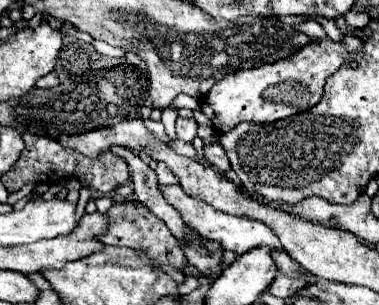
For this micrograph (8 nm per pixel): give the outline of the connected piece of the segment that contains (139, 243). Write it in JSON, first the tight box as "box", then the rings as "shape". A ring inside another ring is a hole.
{"box":[98,201,190,269],"shape":[[[134,201],[120,203],[120,205],[114,205],[106,215],[108,215],[108,221],[110,221],[108,233],[98,237],[104,245],[140,249],[140,251],[144,251],[150,259],[154,259],[154,261],[158,261],[158,263],[162,263],[162,265],[170,265],[170,267],[174,267],[174,269],[186,267],[186,257],[184,257],[182,245],[188,243],[190,235],[184,235],[182,241],[176,239],[176,237],[166,229],[164,221],[160,221],[160,219],[158,219],[152,211],[148,211],[144,205],[134,203]]]}

